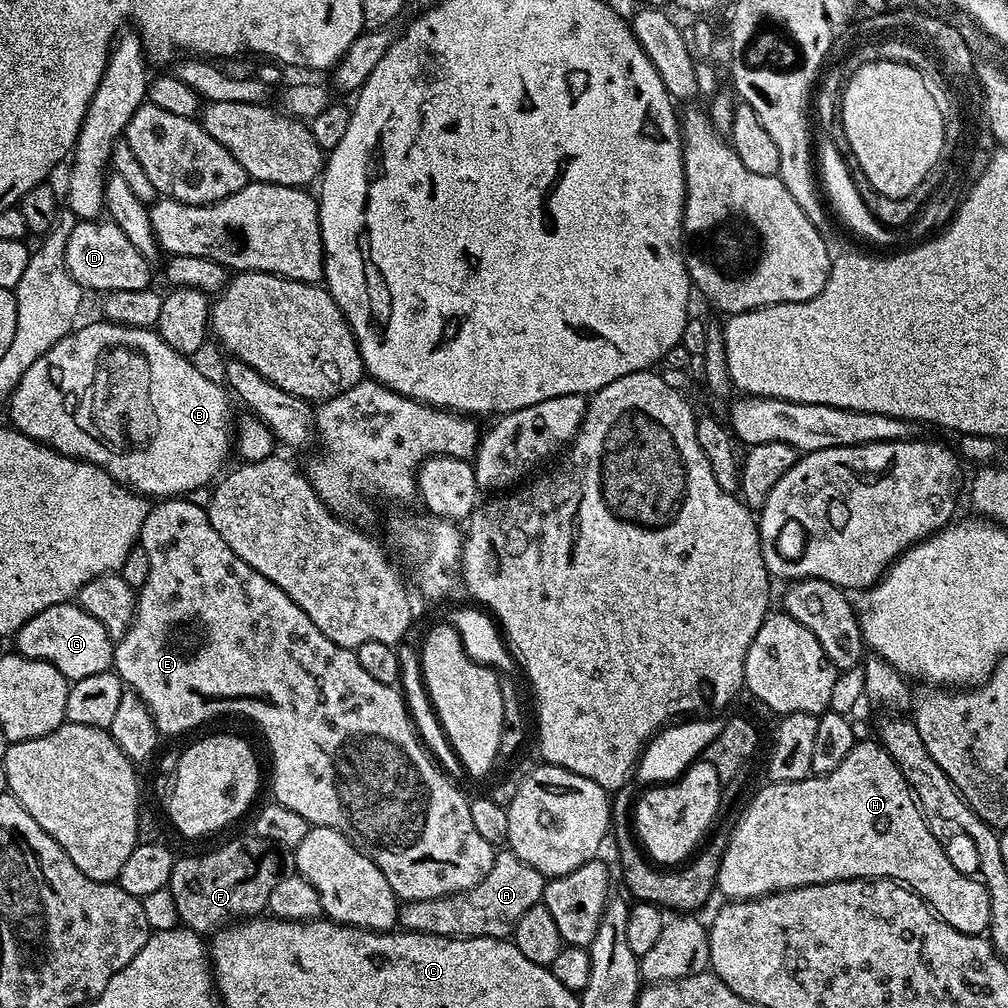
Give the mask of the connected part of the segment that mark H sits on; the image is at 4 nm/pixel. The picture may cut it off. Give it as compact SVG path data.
M861 739L852 747L850 754L842 758L842 762L832 772L827 772L824 776L809 775L806 780L795 780L789 784L778 784L775 782L765 783L765 788L753 798L748 804L748 809L740 816L740 821L736 825L731 825L728 833L728 844L722 853L722 862L718 870L716 887L719 895L724 895L729 901L733 900L757 900L759 896L768 896L772 892L785 892L791 888L801 888L802 886L814 886L815 884L829 884L839 880L894 880L898 884L903 884L906 888L911 888L917 892L921 898L932 907L940 919L954 926L954 930L965 932L971 936L978 936L987 933L990 918L990 898L988 889L975 875L967 876L964 872L959 872L952 865L950 857L944 853L945 845L939 840L935 840L930 834L928 823L924 821L924 815L920 813L920 808L916 804L916 797L908 788L908 783L902 778L898 766L894 766L894 758L886 754L886 750L875 739Z

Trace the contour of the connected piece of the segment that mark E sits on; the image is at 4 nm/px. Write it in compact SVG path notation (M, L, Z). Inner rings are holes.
M164 498L157 504L160 504L157 508L156 505L149 507L148 517L138 541L139 547L144 548L150 558L150 574L135 597L136 612L132 615L132 624L126 634L115 641L112 653L115 672L131 691L133 688L140 695L141 702L148 707L148 712L156 723L155 731L160 734L165 732L168 736L188 732L191 728L214 719L220 712L220 704L224 708L232 704L238 715L253 720L268 739L268 748L272 751L272 792L276 795L273 796L275 803L294 810L294 814L302 814L309 826L336 828L342 835L347 836L372 859L378 870L382 870L382 874L386 874L386 882L390 882L397 901L438 898L468 890L470 886L478 886L478 882L482 882L482 878L490 874L490 866L494 862L497 849L490 842L486 842L486 838L482 838L478 830L474 830L474 822L470 819L469 797L464 797L456 789L457 781L438 766L437 761L421 743L401 689L377 682L371 674L366 674L353 649L330 642L330 638L326 638L326 634L322 634L318 626L310 622L305 612L281 588L270 582L270 578L262 578L258 570L246 566L246 562L242 562L242 558L238 558L238 554L234 554L234 550L230 550L226 542L222 542L218 530L210 526L207 511L201 505L199 508L192 498Z

